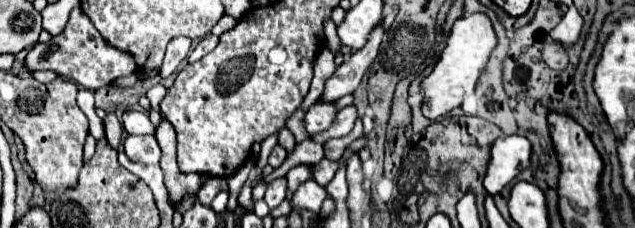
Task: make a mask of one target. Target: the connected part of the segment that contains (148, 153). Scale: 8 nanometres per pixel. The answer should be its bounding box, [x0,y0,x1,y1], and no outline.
[124,136,158,164]

